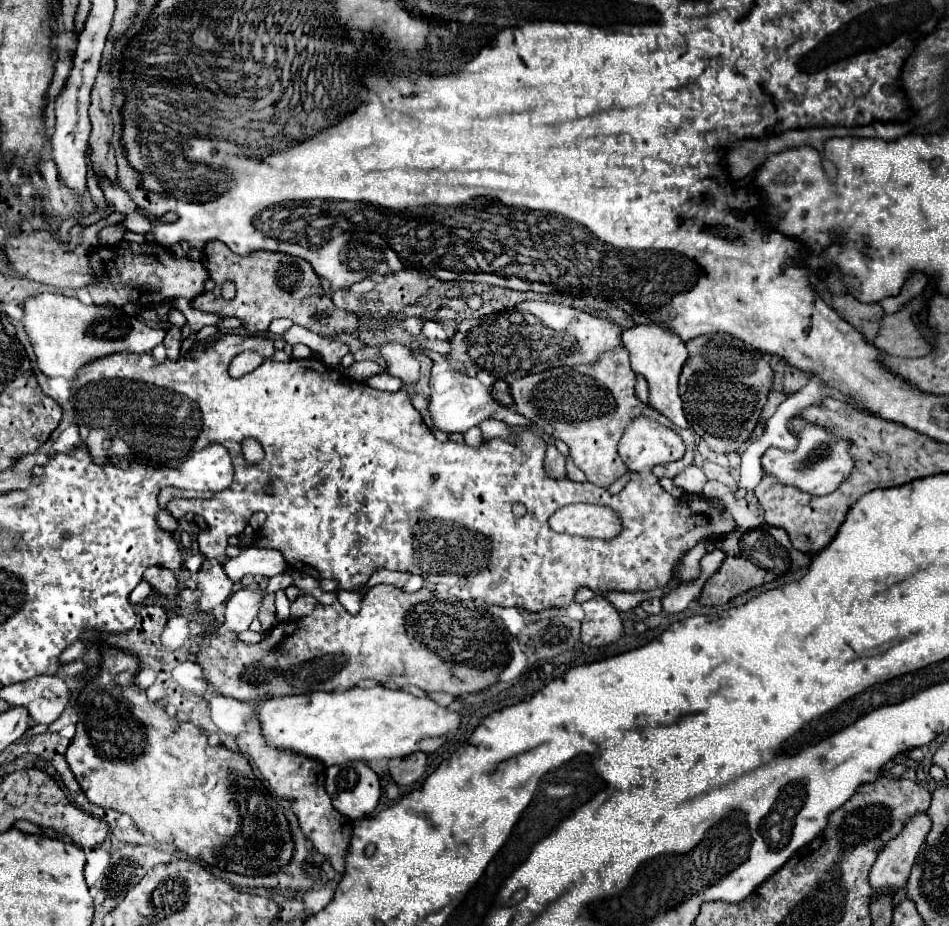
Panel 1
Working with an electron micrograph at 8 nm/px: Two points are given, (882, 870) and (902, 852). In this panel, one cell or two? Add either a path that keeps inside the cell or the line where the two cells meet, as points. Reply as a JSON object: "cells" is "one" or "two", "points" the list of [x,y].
{"cells":"one","points":[[886,855]]}

